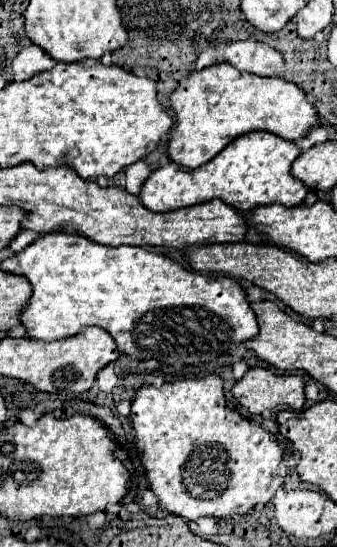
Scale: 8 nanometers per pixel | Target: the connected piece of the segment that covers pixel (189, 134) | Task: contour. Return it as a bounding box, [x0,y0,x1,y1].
[167,63,317,169]

